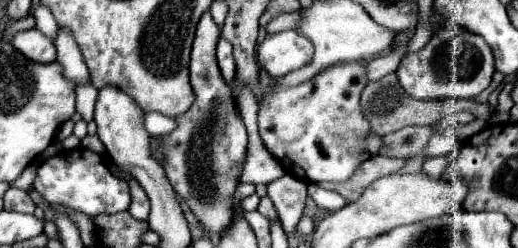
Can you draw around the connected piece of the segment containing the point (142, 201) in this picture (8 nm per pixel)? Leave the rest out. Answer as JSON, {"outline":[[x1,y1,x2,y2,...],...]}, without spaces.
{"outline":[[122,177,124,181,128,181,130,185,130,195,132,195,132,203,130,203,130,207,128,207,128,213,134,217,134,219,148,219,148,213,150,213,150,203,148,203,148,197,146,197,146,193,142,191,142,187,134,181,134,179,130,179,130,177]]}

